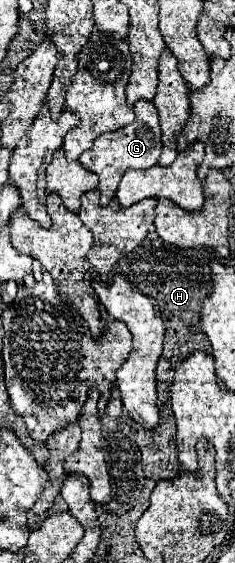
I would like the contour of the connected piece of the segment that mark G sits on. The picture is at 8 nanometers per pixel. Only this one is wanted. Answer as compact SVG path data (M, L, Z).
M138 101L134 105L134 113L136 113L136 121L126 125L124 129L120 131L114 131L114 133L108 133L108 135L100 135L92 149L84 151L80 155L80 163L96 173L100 177L100 183L98 183L98 191L100 191L100 203L102 207L106 207L114 195L116 195L116 187L122 179L122 175L128 171L128 169L150 169L152 165L158 163L158 157L160 157L160 151L162 151L162 141L160 141L160 125L158 125L158 113L156 113L156 107L152 101Z

